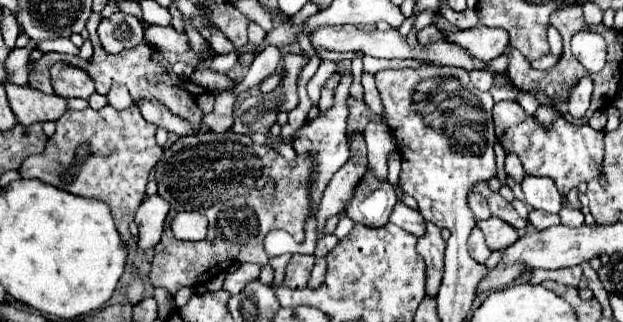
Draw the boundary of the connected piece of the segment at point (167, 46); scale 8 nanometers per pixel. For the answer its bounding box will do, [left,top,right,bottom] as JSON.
[144,25,192,53]

